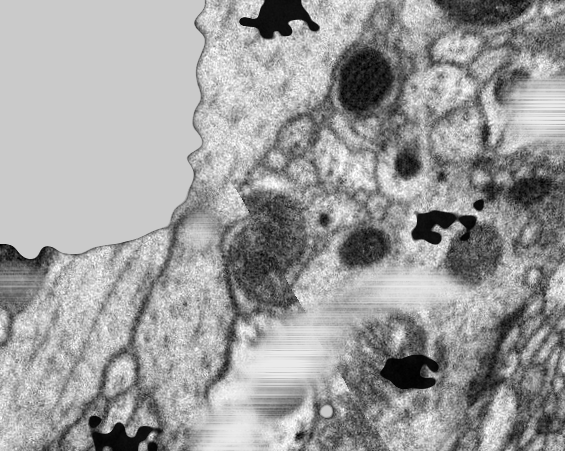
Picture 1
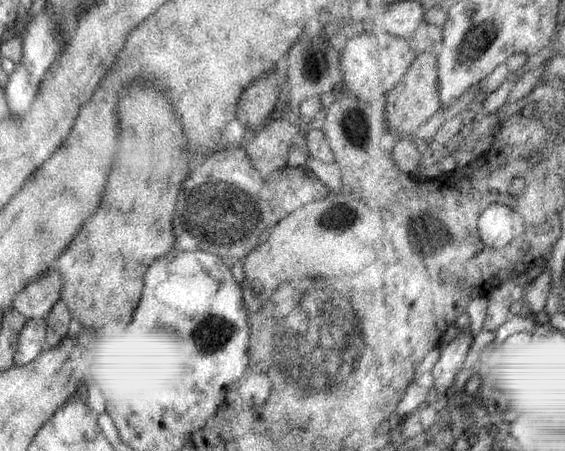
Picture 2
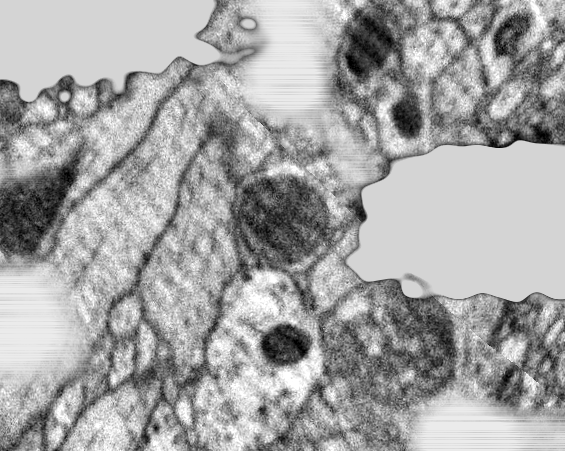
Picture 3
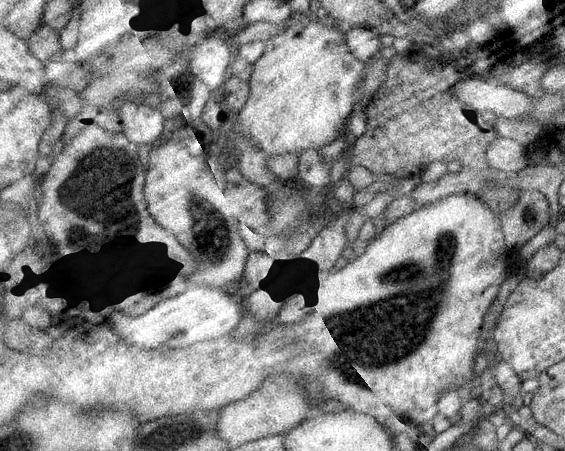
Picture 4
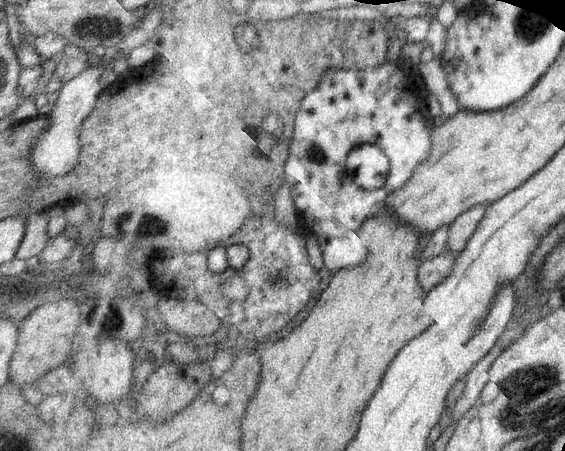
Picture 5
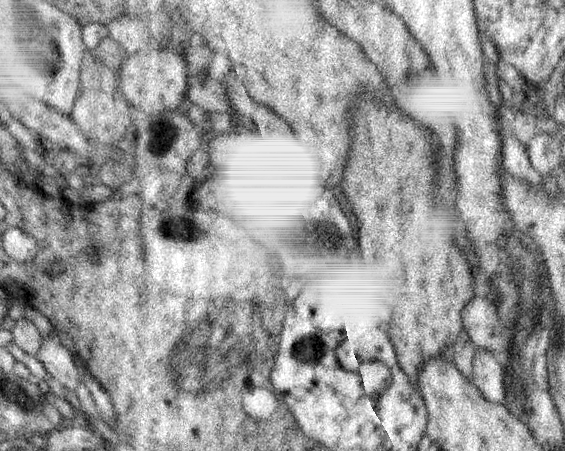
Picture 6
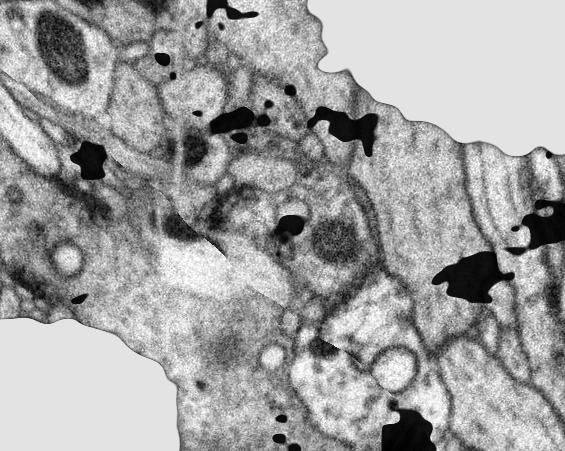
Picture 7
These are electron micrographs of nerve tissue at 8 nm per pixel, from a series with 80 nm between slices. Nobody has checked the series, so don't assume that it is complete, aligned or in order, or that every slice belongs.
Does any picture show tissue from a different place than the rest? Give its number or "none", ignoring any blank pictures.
4

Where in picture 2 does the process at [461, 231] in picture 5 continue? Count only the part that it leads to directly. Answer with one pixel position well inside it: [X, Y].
[32, 340]

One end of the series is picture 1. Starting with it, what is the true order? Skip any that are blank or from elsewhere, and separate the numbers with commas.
1, 3, 2, 6, 7, 5

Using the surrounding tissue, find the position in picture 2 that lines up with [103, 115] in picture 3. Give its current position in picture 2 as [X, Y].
[18, 111]

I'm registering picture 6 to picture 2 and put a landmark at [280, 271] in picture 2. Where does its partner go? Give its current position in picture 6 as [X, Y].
[253, 291]

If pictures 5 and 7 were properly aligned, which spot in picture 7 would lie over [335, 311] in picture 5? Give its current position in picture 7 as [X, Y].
[398, 229]

